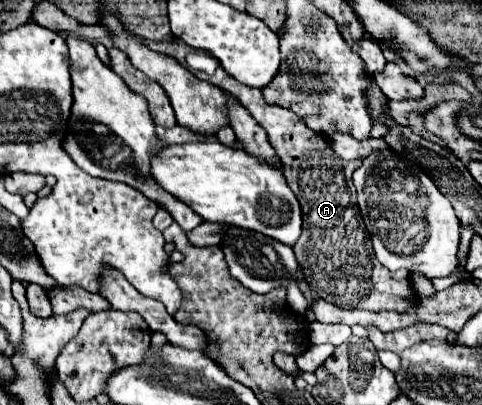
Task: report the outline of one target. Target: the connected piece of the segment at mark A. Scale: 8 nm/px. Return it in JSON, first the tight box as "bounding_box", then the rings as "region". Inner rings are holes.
{"bounding_box":[234,84,416,312],"region":[[[240,84],[240,94],[234,96],[266,130],[268,140],[276,148],[282,162],[286,182],[300,202],[304,224],[302,234],[292,248],[300,268],[304,270],[304,280],[310,284],[314,294],[340,308],[404,312],[414,306],[416,294],[410,280],[392,278],[392,272],[374,258],[370,234],[366,226],[362,226],[352,184],[352,172],[362,164],[362,160],[342,160],[322,134],[310,130],[294,112],[268,104],[260,90],[256,90],[254,98],[254,88],[250,88],[248,94],[248,88]]]}

